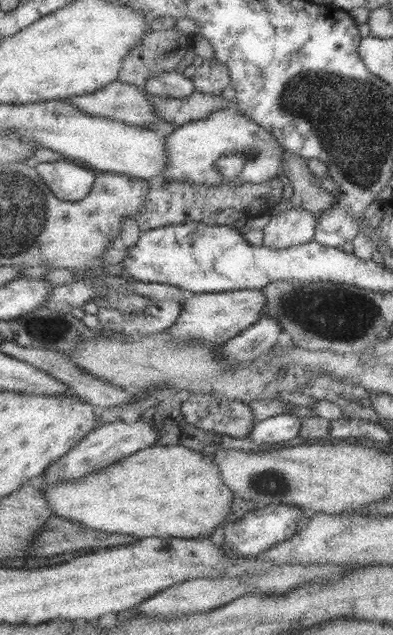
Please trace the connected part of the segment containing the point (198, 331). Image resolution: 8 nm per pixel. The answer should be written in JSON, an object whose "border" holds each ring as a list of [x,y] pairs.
{"border":[[[261,290],[186,293],[184,312],[168,331],[175,340],[201,340],[209,346],[223,346],[256,324],[264,316],[265,304],[266,295]]]}

